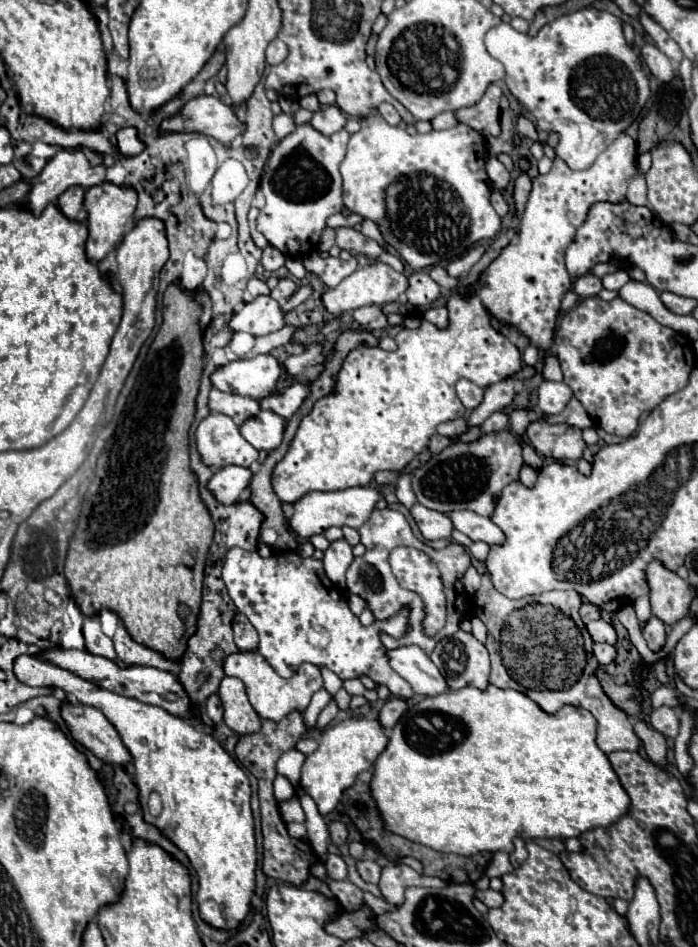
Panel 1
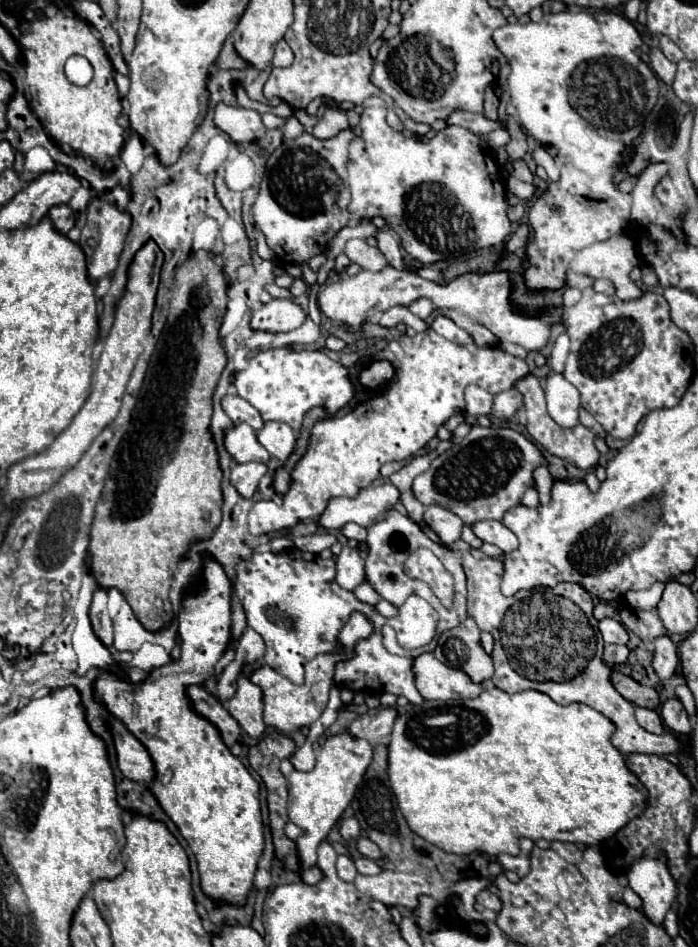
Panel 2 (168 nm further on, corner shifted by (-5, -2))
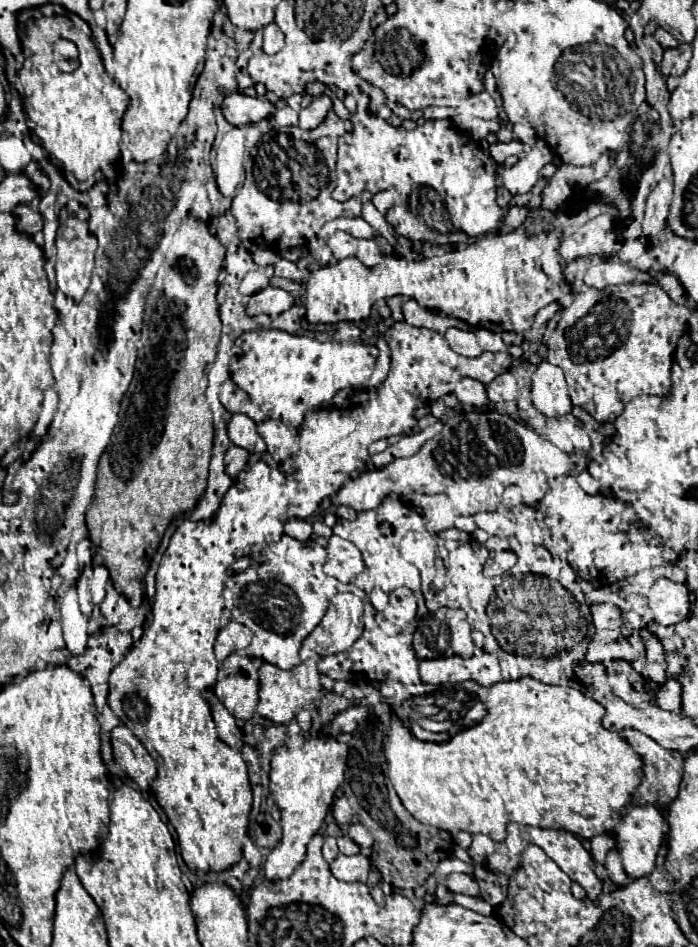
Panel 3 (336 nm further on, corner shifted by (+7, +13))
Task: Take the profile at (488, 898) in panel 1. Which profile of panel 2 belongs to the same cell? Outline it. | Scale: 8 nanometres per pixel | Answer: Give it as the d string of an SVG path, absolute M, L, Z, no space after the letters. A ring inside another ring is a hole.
M487 889L477 895L477 901L479 901L485 909L491 909L491 911L495 911L495 913L501 911L501 899L499 899L497 895L493 895L491 891L487 891Z

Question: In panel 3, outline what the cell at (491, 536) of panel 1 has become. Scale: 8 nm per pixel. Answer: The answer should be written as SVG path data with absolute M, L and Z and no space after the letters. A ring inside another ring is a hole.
M479 512L473 516L477 528L481 528L483 532L487 532L489 536L497 536L497 538L509 538L515 534L515 522L501 512Z

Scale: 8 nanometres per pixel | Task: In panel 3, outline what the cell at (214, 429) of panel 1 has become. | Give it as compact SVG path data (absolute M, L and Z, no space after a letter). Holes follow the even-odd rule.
M233 414L229 422L229 436L231 440L247 452L265 452L265 442L257 430L257 422L253 422L247 414Z

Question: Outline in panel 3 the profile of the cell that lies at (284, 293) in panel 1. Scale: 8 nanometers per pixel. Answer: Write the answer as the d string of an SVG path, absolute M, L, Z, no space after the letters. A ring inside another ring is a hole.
M279 258L275 262L275 276L281 276L281 278L289 278L289 280L295 280L295 282L301 282L301 272L297 268L295 262L289 262L285 258Z

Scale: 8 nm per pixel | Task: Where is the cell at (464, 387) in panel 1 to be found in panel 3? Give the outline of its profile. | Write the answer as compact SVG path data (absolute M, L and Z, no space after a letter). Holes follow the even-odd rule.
M463 378L463 380L457 384L455 396L459 398L459 402L469 404L469 406L483 406L483 404L487 404L485 386L483 386L481 382L473 380L473 378Z

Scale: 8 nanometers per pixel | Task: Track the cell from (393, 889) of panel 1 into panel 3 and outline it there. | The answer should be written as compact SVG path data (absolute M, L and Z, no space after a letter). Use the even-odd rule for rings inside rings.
M339 854L331 864L329 864L331 872L345 882L369 882L369 870L373 868L373 862L363 856L363 854L355 854L355 856L343 856Z

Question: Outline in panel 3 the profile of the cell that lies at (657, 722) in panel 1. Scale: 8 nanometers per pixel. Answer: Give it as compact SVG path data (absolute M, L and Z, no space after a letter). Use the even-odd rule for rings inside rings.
M667 676L667 680L661 684L661 688L655 696L655 702L663 710L679 710L679 706L681 706L681 686L679 686L679 682L675 678Z

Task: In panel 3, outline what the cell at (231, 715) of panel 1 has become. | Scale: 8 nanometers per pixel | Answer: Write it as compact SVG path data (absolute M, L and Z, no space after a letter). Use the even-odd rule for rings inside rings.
M233 654L221 662L219 678L213 692L223 702L223 706L237 720L251 720L259 704L259 680L257 670L261 662L257 658Z

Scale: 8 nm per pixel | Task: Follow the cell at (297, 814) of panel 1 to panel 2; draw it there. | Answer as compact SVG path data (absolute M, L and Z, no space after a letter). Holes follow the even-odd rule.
M349 733L335 735L325 741L325 745L317 753L317 765L313 771L293 771L287 777L289 783L289 801L287 811L289 819L303 829L303 835L297 839L299 865L301 871L307 871L317 863L317 847L327 835L355 797L355 791L363 779L365 769L371 763L373 747L365 739L353 739Z

